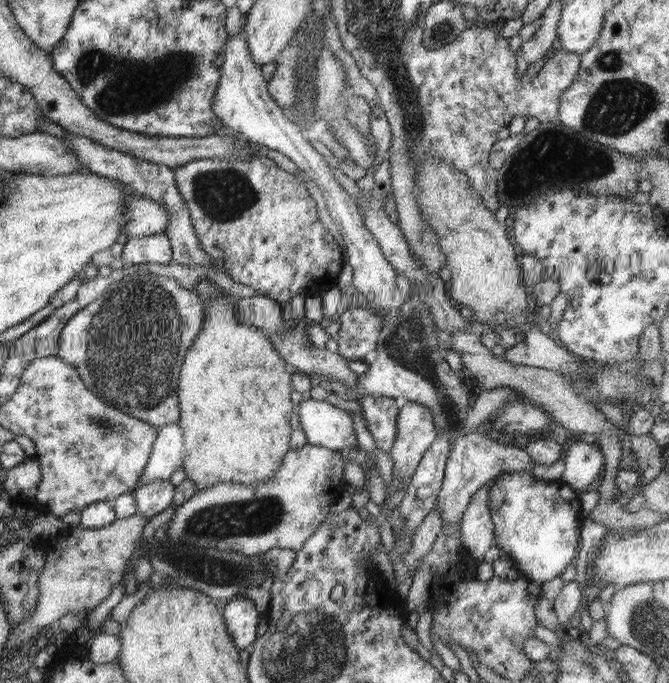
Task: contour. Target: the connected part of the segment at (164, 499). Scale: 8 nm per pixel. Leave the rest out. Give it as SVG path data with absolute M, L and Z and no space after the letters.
M155 480L132 492L136 501L136 515L151 518L161 514L173 502L176 486L170 480Z

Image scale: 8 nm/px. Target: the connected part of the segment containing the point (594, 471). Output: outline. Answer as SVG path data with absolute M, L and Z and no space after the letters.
M583 438L578 442L570 440L567 450L565 469L560 482L579 494L580 489L584 491L594 480L598 480L605 458L599 445L590 438Z

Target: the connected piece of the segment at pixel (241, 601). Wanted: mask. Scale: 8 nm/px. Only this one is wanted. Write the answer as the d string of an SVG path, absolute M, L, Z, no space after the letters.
M232 598L224 608L228 634L241 650L248 648L257 637L256 627L262 614L249 598Z

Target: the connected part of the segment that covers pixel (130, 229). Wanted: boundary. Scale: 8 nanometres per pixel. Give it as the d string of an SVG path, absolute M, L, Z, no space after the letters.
M132 195L121 214L127 220L122 227L123 241L166 232L169 219L166 207L149 198Z

